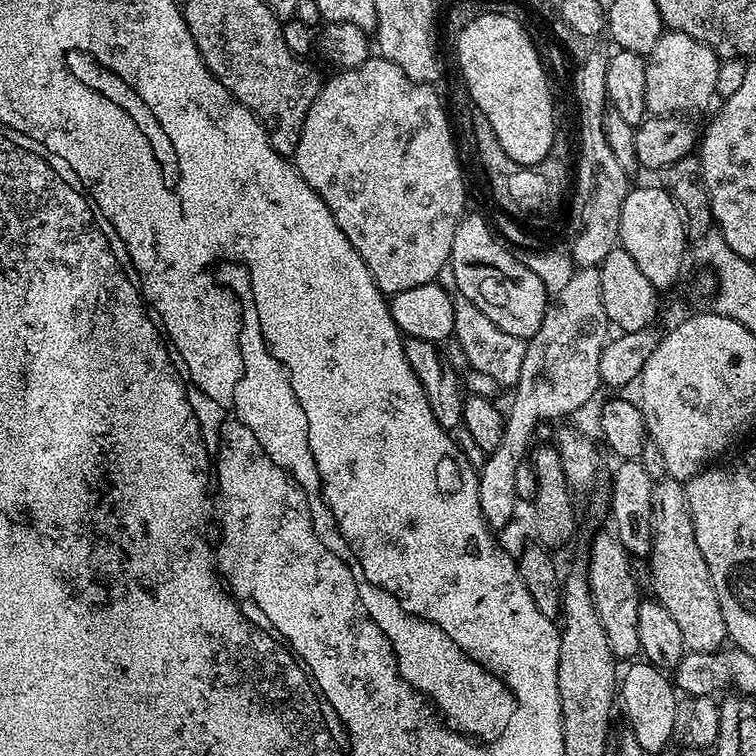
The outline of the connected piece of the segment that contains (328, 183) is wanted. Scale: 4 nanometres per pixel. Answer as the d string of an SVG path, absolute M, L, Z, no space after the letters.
M369 58L354 68L345 68L337 71L337 76L332 76L323 81L320 86L318 98L310 106L310 110L304 119L304 125L300 131L300 137L296 143L294 163L296 172L326 202L330 214L334 214L334 222L346 234L350 246L358 250L362 262L370 270L374 282L381 292L395 294L400 291L411 290L416 286L430 283L436 280L438 270L449 267L454 246L454 230L458 230L458 222L466 214L464 208L464 172L460 169L460 156L456 153L456 144L452 141L452 128L448 125L448 116L444 113L444 104L440 101L437 90L430 84L419 84L402 74L394 62L383 58Z

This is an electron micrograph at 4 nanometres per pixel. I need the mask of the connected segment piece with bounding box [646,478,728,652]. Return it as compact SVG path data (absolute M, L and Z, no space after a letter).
M665 478L653 483L650 526L652 549L648 551L646 563L652 575L651 595L673 616L687 651L714 652L724 648L728 640L726 618L722 618L722 606L718 602L706 558L702 558L702 550L698 550L698 542L694 538L692 515L681 481Z

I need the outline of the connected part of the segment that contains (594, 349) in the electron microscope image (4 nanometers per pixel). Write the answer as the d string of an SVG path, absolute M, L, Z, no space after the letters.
M581 268L573 271L569 284L558 293L554 299L549 303L548 308L544 311L542 318L542 326L538 326L538 330L527 341L528 349L526 350L526 358L522 358L522 374L518 374L518 382L514 385L514 392L516 392L516 405L512 409L507 409L506 419L504 421L504 437L502 438L502 446L498 446L498 450L487 453L483 457L484 465L481 463L478 468L478 475L480 481L478 482L478 502L482 506L482 518L488 523L489 529L497 530L496 528L504 528L512 520L512 515L516 512L518 501L516 498L516 491L514 490L514 474L518 470L518 466L525 463L529 459L530 449L533 447L534 433L541 426L547 425L548 420L560 420L563 416L568 416L571 412L576 412L579 408L584 407L588 400L595 394L596 390L602 386L600 379L600 362L601 354L604 353L604 347L610 338L610 325L606 318L606 310L603 309L602 303L602 288L600 271L597 268Z

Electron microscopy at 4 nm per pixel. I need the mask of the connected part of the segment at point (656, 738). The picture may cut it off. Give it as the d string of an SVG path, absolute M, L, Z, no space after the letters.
M632 662L623 669L618 680L618 700L624 703L624 716L627 727L631 728L634 738L642 745L642 750L656 754L672 744L678 692L673 681L661 669L647 662Z

